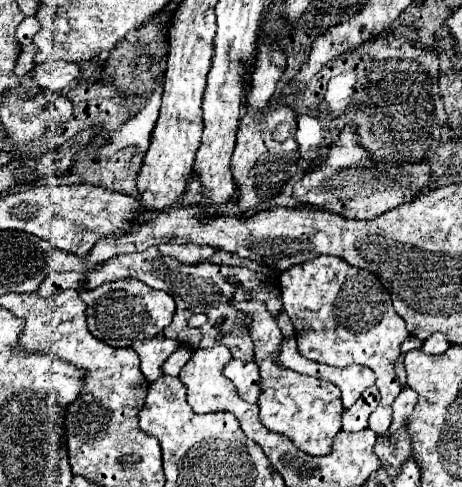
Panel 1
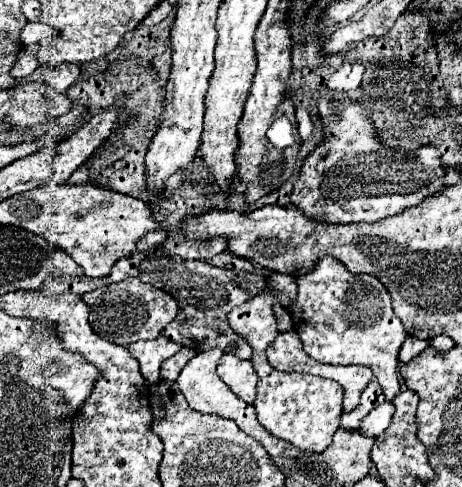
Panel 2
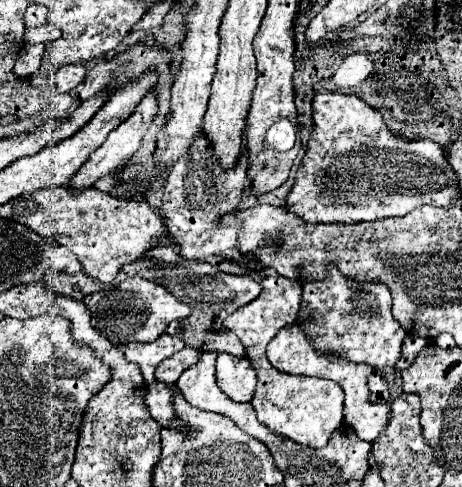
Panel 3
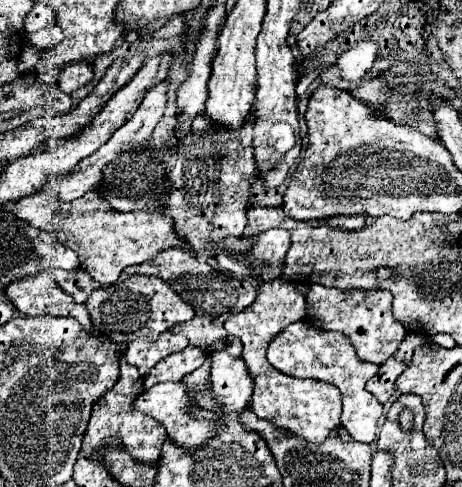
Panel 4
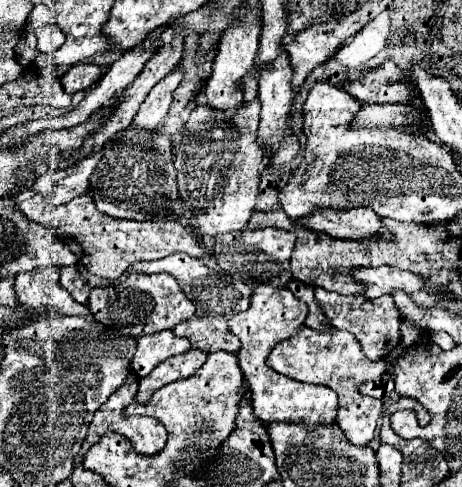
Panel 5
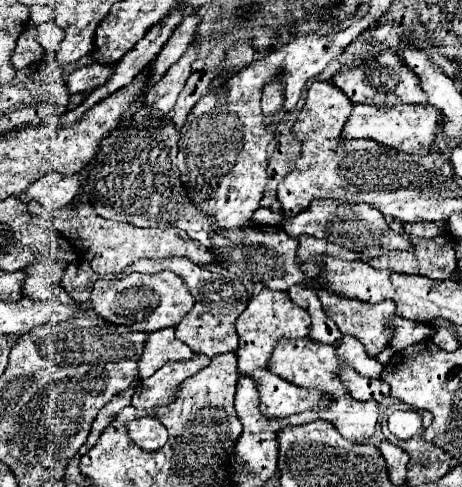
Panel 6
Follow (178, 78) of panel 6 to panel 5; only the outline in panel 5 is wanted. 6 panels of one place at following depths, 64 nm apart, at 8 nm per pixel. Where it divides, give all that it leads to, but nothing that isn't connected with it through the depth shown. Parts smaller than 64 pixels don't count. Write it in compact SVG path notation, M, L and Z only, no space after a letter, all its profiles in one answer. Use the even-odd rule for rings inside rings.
M176 66L164 80L160 80L150 94L146 96L144 104L140 106L134 124L136 126L148 126L148 128L158 128L164 122L164 116L170 110L172 104L172 92L180 86L180 82L184 80L184 70L182 66Z

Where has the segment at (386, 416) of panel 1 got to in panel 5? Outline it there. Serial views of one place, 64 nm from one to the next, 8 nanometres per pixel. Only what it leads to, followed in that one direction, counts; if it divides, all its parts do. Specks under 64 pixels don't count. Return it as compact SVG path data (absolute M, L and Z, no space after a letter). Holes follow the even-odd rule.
M310 328L298 330L292 338L282 340L276 344L276 348L270 352L266 364L278 372L284 374L292 380L298 382L308 382L308 384L320 384L328 386L338 394L338 414L336 414L336 424L340 430L346 434L346 438L352 444L368 444L374 436L380 412L382 412L382 402L376 398L362 396L358 392L358 386L362 380L378 378L386 370L384 360L368 360L362 354L360 342L346 330L334 330L334 332L316 332Z

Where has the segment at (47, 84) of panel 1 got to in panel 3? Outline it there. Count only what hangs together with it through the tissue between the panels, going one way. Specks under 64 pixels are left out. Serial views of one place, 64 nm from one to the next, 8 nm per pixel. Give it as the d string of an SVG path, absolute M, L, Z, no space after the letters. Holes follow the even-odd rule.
M70 64L70 66L64 66L56 72L56 82L58 82L60 92L70 92L78 84L82 84L84 78L86 78L84 64Z

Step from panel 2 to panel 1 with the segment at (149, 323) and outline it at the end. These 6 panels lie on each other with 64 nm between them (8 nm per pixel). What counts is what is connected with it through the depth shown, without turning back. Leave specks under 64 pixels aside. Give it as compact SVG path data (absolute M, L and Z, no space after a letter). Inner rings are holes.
M124 278L116 282L102 284L96 290L80 292L80 298L86 302L86 316L88 316L88 330L102 342L122 348L130 346L136 340L148 340L152 336L158 336L174 316L174 300L166 292L154 290L140 280Z

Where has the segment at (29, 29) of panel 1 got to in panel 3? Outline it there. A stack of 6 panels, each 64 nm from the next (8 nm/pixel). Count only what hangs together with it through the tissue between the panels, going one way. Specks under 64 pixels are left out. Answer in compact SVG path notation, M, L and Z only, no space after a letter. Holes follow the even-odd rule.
M50 22L44 24L44 26L40 26L40 28L28 28L28 30L24 32L24 40L26 40L28 44L48 44L48 42L58 40L60 36L62 36L60 28L52 26Z

